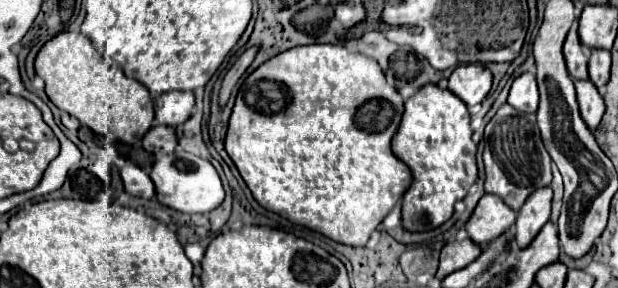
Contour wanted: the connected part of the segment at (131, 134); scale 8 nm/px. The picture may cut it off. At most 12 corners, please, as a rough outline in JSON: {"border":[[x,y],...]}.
{"border":[[81,33],[37,53],[47,97],[97,135],[133,145],[149,91]]}

